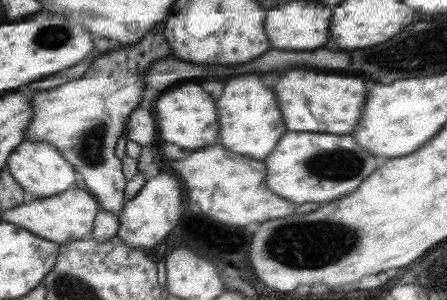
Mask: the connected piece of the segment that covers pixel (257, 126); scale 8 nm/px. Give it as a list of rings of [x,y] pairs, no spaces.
[[[255,75],[233,77],[225,85],[225,91],[217,101],[217,111],[221,111],[221,145],[249,159],[264,161],[273,153],[277,142],[281,141],[288,129],[283,121],[281,105],[277,105],[275,93],[265,87]]]

